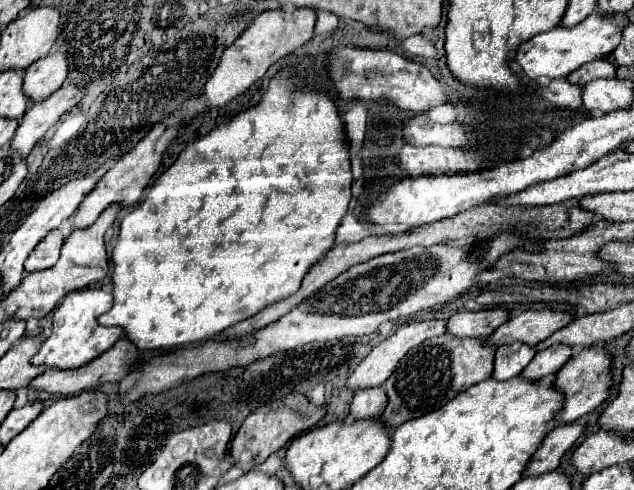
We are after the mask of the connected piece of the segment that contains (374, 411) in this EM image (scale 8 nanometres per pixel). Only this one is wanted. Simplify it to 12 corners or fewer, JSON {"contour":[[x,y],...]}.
{"contour":[[367,388],[353,396],[351,416],[367,420],[385,410],[383,388]]}

